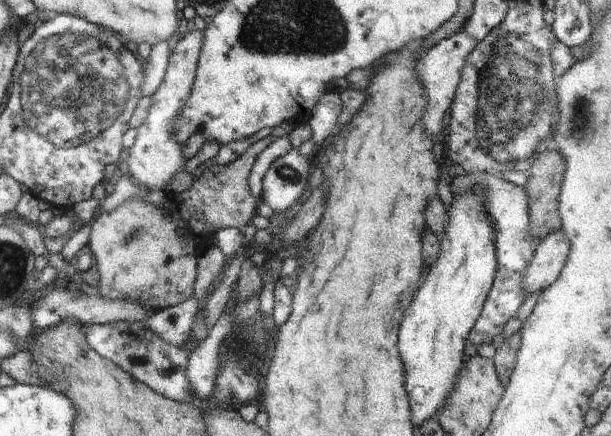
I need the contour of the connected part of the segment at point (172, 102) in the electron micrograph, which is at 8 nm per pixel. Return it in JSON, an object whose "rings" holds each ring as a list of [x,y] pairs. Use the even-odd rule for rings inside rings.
{"rings":[[[195,28],[185,33],[177,41],[175,48],[170,52],[171,57],[163,83],[159,85],[157,91],[151,97],[153,103],[150,103],[151,108],[147,120],[141,127],[137,127],[137,139],[129,148],[127,159],[129,174],[143,187],[165,191],[175,174],[185,168],[186,158],[183,156],[182,144],[173,139],[173,127],[175,127],[177,115],[181,113],[181,109],[187,103],[187,99],[192,92],[199,63],[199,54],[203,49],[203,39],[205,39],[203,34],[203,31]]]}

